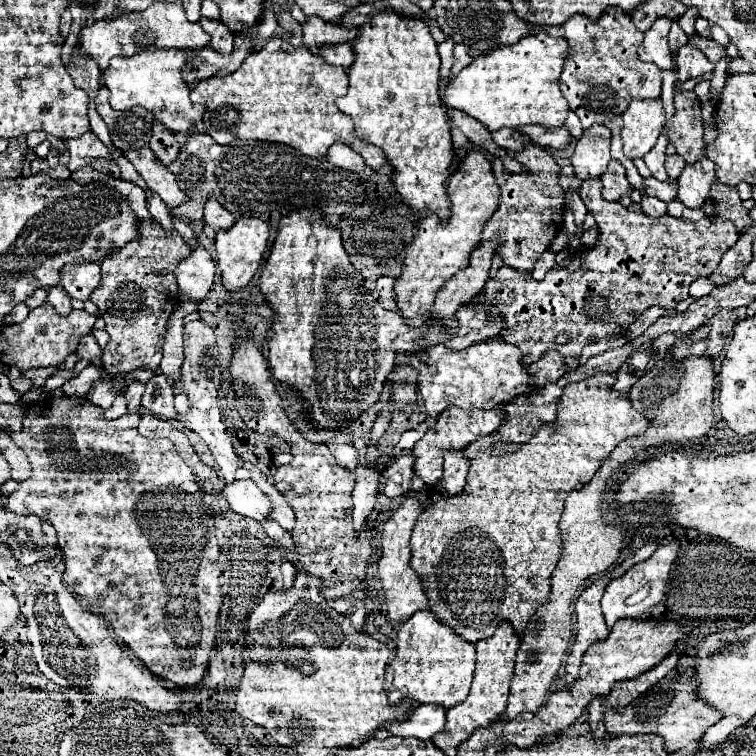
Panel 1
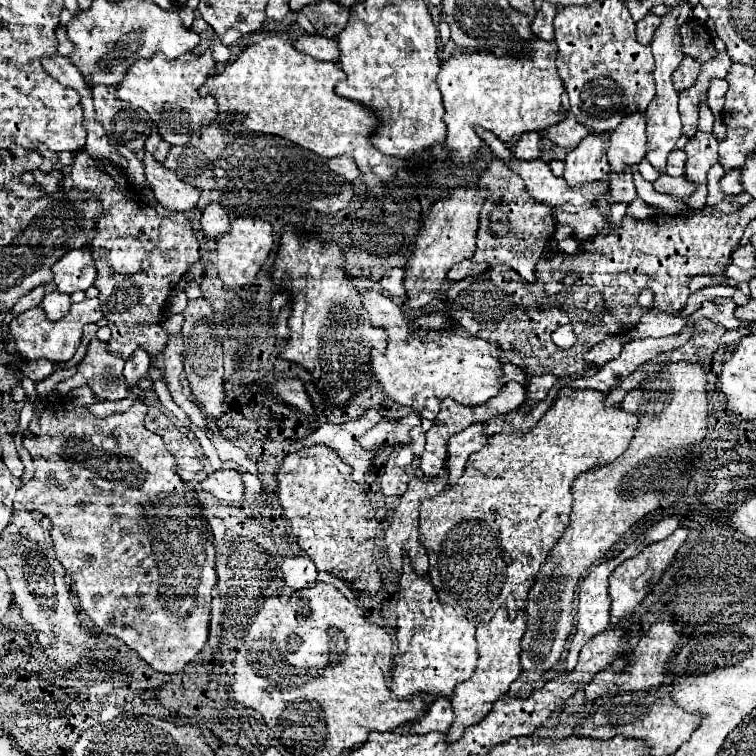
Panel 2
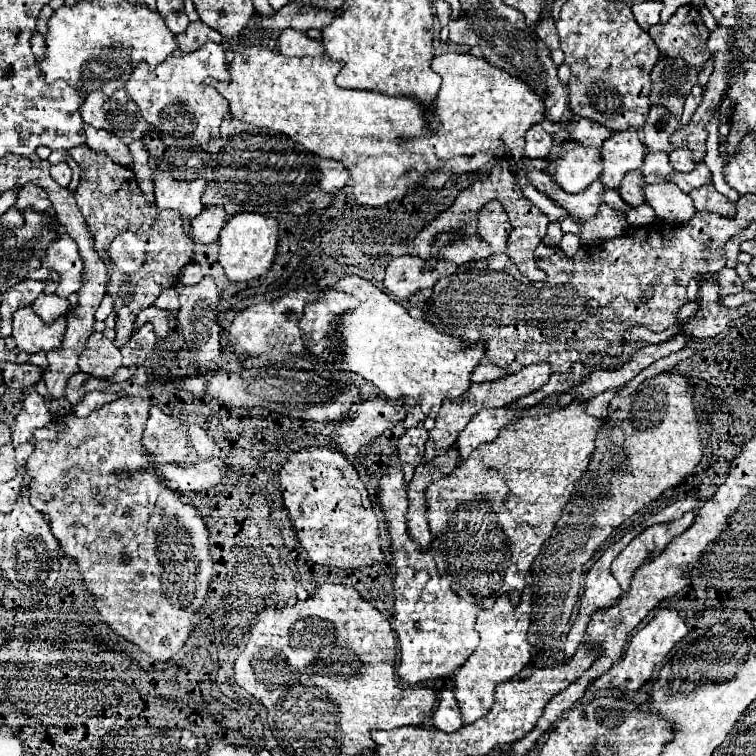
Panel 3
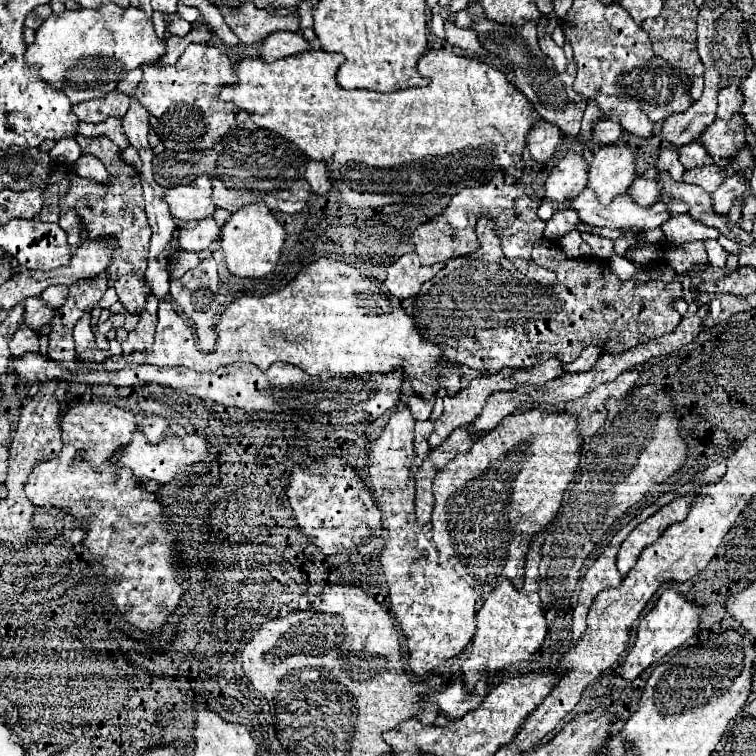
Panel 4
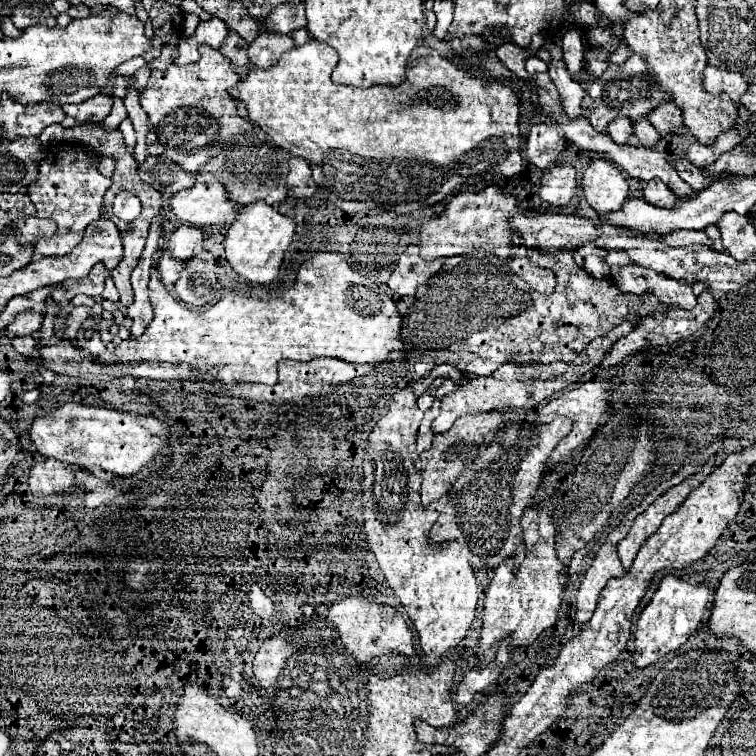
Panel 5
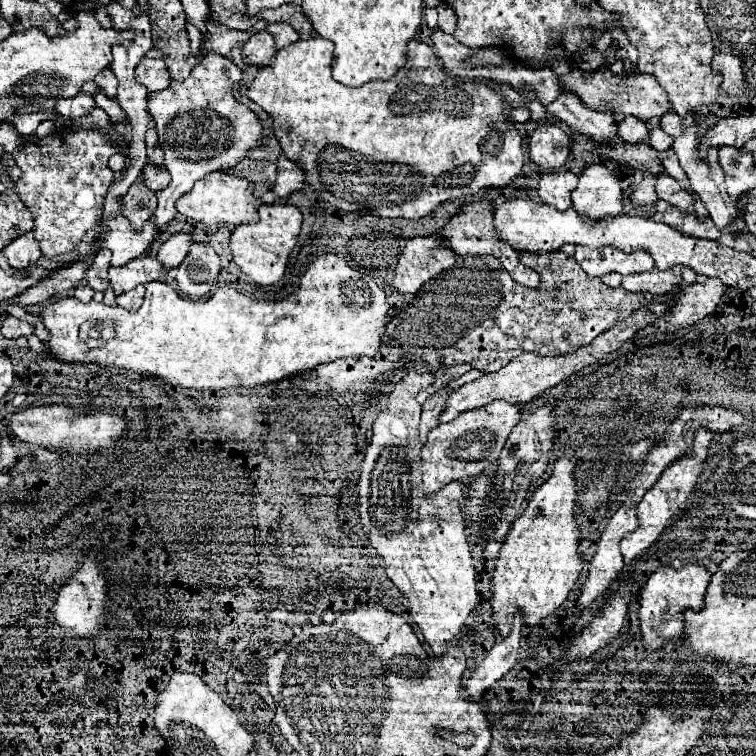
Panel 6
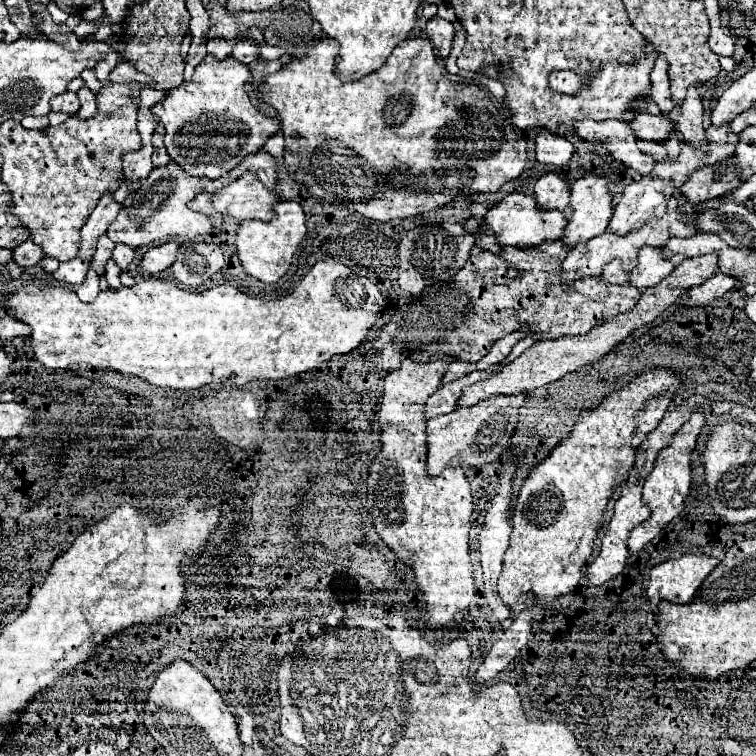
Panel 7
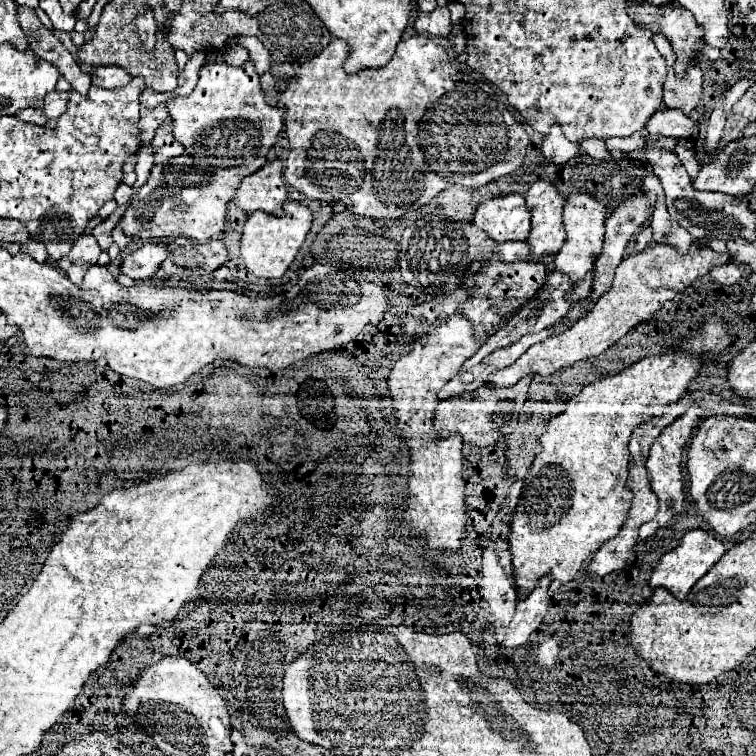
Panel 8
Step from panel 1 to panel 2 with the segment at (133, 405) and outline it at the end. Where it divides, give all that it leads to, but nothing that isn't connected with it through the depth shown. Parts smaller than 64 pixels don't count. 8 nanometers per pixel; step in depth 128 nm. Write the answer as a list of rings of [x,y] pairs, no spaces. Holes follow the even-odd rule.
[[[136,348],[136,352],[132,354],[132,360],[128,360],[124,366],[124,378],[126,378],[128,390],[132,390],[140,384],[140,380],[146,376],[148,368],[150,368],[148,354],[142,348]]]

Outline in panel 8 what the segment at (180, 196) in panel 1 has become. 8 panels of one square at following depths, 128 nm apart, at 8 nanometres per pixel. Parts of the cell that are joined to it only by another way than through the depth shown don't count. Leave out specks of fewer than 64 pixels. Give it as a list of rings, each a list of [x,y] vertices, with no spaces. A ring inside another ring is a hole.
[[[274,158],[264,168],[240,182],[234,204],[246,214],[262,210],[272,216],[284,216],[282,204],[286,202],[286,198],[288,192],[282,178],[282,160]]]

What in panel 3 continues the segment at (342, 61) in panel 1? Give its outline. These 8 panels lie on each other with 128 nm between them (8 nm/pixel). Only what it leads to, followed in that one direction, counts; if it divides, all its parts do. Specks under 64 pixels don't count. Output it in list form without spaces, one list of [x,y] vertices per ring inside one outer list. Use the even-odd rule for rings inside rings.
[[[284,30],[278,38],[278,50],[284,56],[324,56],[324,46],[320,40],[312,40],[302,32]]]

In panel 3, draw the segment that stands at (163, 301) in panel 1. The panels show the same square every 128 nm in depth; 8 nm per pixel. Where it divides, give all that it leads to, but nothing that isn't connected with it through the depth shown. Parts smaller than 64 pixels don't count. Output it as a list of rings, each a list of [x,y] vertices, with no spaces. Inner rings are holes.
[[[86,144],[76,146],[68,152],[84,170],[80,174],[80,182],[78,188],[74,190],[74,198],[76,204],[82,212],[82,216],[86,218],[86,224],[90,228],[90,232],[94,234],[94,248],[96,252],[104,258],[104,262],[108,264],[108,282],[106,282],[106,294],[112,296],[114,300],[114,312],[116,312],[116,338],[114,344],[118,348],[122,348],[132,334],[138,330],[134,326],[134,320],[138,316],[140,310],[154,306],[156,298],[160,296],[160,292],[168,286],[174,286],[178,282],[178,274],[180,270],[192,262],[192,254],[194,254],[194,240],[186,234],[184,230],[184,222],[182,216],[175,210],[158,210],[152,208],[142,190],[138,188],[138,182],[134,178],[134,172],[130,168],[124,168],[116,162],[112,162],[104,152],[94,152],[90,150]]]

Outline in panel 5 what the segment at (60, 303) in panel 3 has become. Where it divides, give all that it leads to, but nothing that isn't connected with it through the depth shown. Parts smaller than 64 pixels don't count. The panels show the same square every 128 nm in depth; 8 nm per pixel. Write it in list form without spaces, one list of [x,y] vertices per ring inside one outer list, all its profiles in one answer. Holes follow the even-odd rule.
[[[24,310],[16,316],[16,320],[8,326],[10,336],[30,336],[40,330],[44,314],[40,310]]]

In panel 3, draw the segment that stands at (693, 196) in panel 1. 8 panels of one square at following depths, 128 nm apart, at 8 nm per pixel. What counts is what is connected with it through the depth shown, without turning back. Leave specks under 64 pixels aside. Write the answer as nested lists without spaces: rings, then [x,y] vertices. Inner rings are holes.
[[[702,120],[698,124],[690,122],[688,126],[678,128],[674,132],[674,136],[670,138],[670,142],[674,146],[688,148],[694,154],[694,162],[702,162],[706,156],[706,138],[708,138],[708,132],[704,126],[706,126],[706,120]]]

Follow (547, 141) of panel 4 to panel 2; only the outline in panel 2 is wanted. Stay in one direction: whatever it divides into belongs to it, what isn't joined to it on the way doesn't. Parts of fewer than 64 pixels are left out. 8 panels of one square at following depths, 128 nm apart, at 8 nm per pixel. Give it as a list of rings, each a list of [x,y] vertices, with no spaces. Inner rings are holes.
[[[524,132],[524,136],[514,144],[514,146],[508,146],[514,156],[522,158],[522,160],[534,160],[540,156],[540,132]]]

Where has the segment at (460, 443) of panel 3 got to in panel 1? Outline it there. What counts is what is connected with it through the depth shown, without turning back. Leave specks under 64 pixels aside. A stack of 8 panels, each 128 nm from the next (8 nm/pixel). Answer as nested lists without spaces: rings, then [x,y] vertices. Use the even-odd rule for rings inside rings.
[[[462,450],[444,452],[444,474],[442,474],[442,486],[450,496],[456,496],[464,490],[466,484],[466,472],[468,472],[468,460],[464,458]]]

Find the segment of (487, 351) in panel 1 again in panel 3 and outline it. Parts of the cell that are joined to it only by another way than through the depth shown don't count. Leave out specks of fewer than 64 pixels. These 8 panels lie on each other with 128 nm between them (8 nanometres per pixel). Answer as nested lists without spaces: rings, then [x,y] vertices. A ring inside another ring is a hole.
[[[342,278],[330,288],[340,288],[346,294],[352,294],[360,300],[360,306],[354,312],[348,312],[340,320],[340,342],[342,346],[338,348],[342,352],[340,362],[334,362],[338,368],[344,371],[351,371],[360,376],[364,376],[368,382],[378,386],[378,390],[388,398],[388,400],[400,400],[400,398],[414,398],[427,417],[436,419],[445,399],[453,399],[463,395],[470,387],[470,374],[472,370],[480,364],[486,346],[482,342],[468,346],[464,340],[456,340],[456,336],[448,336],[444,332],[438,332],[436,326],[412,318],[402,304],[390,298],[384,290],[376,288],[370,280],[362,278]]]

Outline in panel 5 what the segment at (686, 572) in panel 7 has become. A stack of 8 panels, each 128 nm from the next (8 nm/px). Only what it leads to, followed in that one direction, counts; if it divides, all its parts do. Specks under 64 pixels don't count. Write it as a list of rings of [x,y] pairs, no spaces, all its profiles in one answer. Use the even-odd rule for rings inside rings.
[[[666,576],[652,602],[642,610],[638,622],[636,622],[636,634],[634,634],[634,666],[636,668],[646,668],[652,662],[656,662],[656,658],[674,652],[676,648],[680,648],[700,626],[702,626],[702,616],[706,610],[706,604],[712,602],[712,590],[706,586],[692,586],[686,580],[680,580],[676,576]]]

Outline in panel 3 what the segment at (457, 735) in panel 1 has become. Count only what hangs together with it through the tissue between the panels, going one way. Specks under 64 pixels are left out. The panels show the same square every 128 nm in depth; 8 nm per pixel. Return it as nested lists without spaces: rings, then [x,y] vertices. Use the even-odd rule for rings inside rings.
[[[530,586],[524,588],[522,600],[518,606],[512,606],[508,596],[500,596],[490,610],[482,610],[476,618],[476,632],[480,634],[478,650],[466,660],[466,664],[456,672],[454,678],[454,696],[460,706],[460,716],[464,724],[472,724],[482,718],[494,704],[494,688],[500,682],[512,680],[522,672],[522,668],[532,658],[532,644],[526,640],[532,612],[532,594]]]

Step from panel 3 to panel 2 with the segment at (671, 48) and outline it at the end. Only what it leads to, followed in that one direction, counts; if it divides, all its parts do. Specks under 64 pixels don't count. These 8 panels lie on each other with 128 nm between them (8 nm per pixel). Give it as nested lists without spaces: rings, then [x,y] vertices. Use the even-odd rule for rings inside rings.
[[[698,20],[684,24],[680,28],[680,34],[682,34],[686,56],[692,56],[698,62],[708,62],[710,58],[714,58],[718,54],[708,28],[704,24],[700,24]]]

